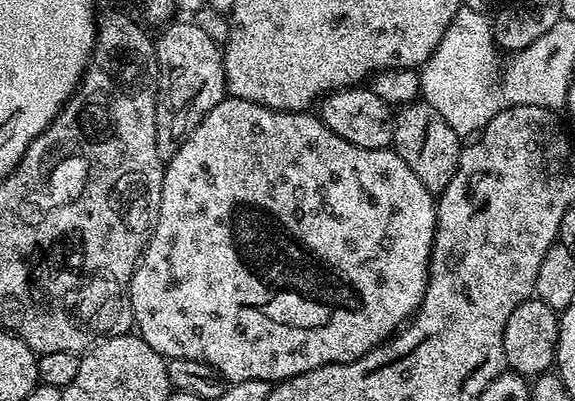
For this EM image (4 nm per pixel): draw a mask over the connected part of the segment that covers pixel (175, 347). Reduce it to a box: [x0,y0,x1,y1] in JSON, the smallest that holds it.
[129,96,437,384]

